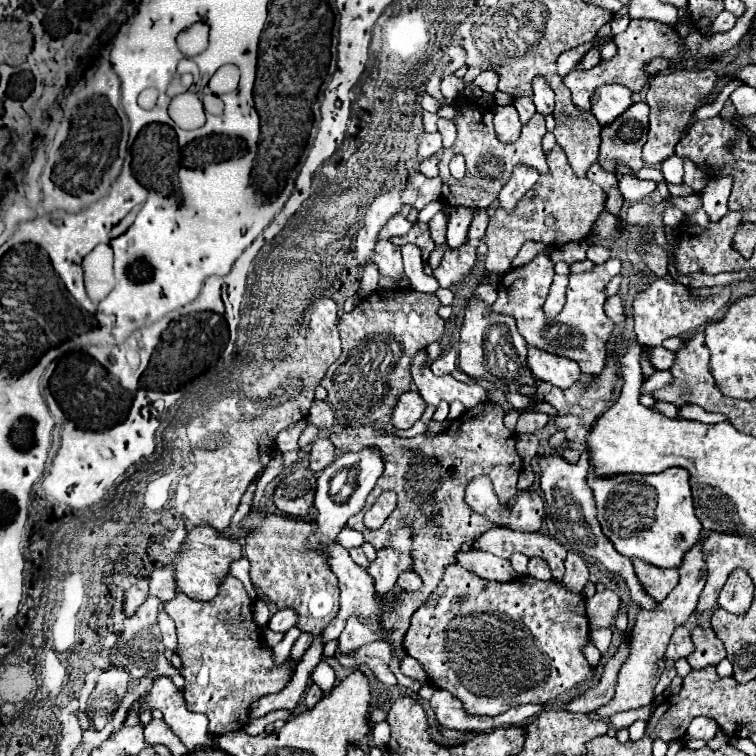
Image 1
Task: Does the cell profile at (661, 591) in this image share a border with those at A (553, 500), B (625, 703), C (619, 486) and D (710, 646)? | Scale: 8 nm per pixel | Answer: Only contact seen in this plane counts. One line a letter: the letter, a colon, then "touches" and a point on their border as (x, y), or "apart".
A: touches (641, 583)
B: touches (673, 588)
C: touches (654, 565)
D: apart

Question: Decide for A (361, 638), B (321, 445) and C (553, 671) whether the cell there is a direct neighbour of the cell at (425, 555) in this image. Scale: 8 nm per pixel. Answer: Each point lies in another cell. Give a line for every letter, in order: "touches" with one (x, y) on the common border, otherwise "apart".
A: touches (388, 630)
B: touches (334, 445)
C: touches (425, 600)

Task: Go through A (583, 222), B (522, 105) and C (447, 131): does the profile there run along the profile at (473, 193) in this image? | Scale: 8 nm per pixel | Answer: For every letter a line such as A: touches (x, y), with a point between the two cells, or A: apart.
A: touches (548, 167)
B: touches (529, 120)
C: touches (456, 132)

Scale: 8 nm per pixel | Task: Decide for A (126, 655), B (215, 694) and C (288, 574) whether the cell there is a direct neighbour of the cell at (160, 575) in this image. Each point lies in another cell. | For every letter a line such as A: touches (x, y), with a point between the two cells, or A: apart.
A: touches (157, 597)
B: touches (173, 598)
C: apart

